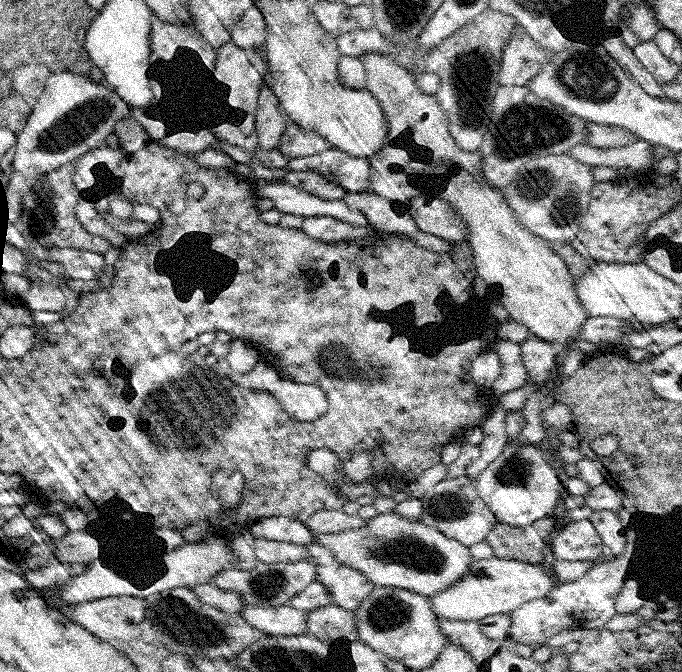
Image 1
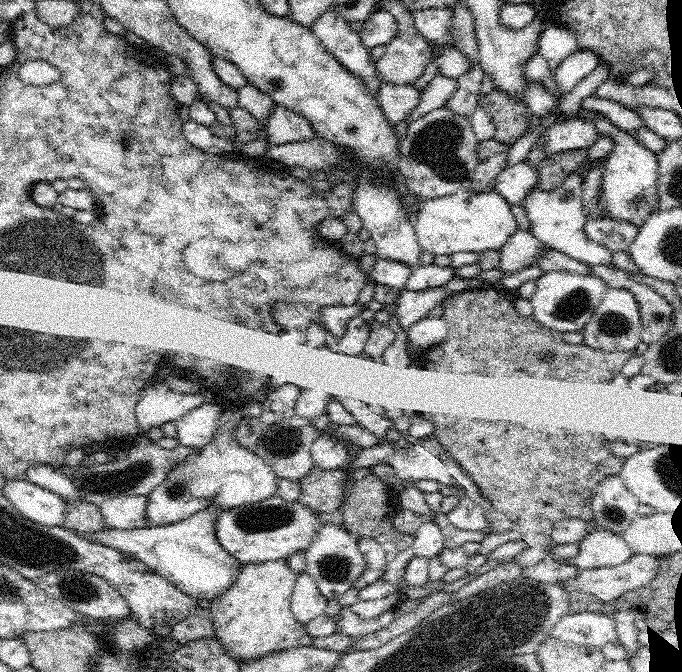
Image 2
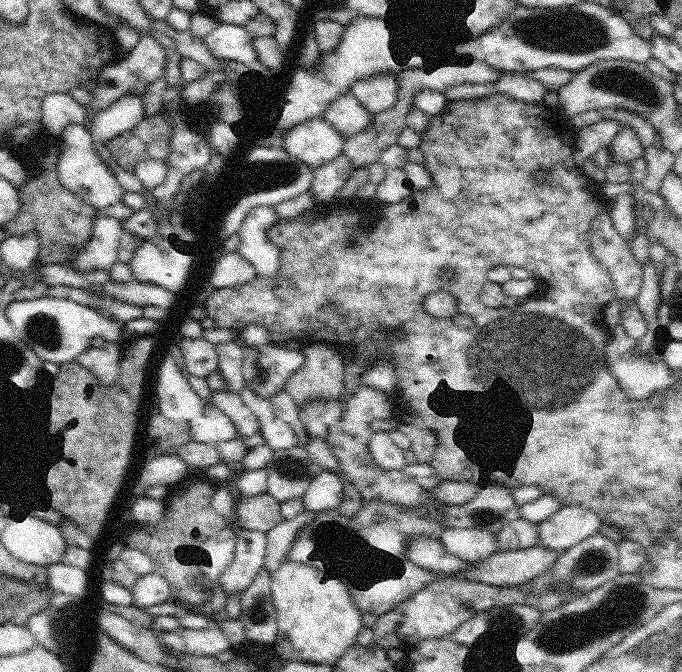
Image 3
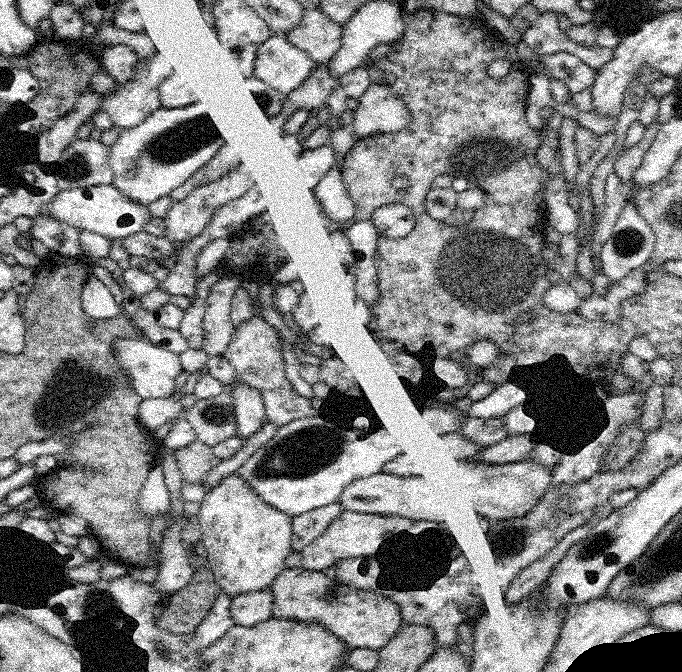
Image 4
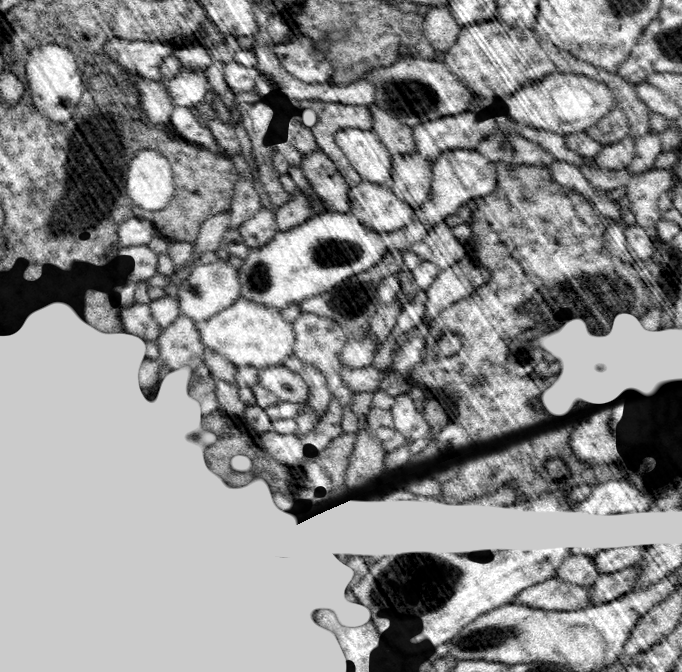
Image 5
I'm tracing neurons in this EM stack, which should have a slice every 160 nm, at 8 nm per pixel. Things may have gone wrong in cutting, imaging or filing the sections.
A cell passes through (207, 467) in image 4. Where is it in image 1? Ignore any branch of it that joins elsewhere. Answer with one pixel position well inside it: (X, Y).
(526, 544)

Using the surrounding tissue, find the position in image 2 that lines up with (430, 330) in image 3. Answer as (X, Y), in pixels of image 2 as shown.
(138, 251)

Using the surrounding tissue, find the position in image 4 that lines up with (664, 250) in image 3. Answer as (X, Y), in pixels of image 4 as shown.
(599, 153)

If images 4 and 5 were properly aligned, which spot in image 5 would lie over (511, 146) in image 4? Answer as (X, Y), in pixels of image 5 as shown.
(602, 297)

